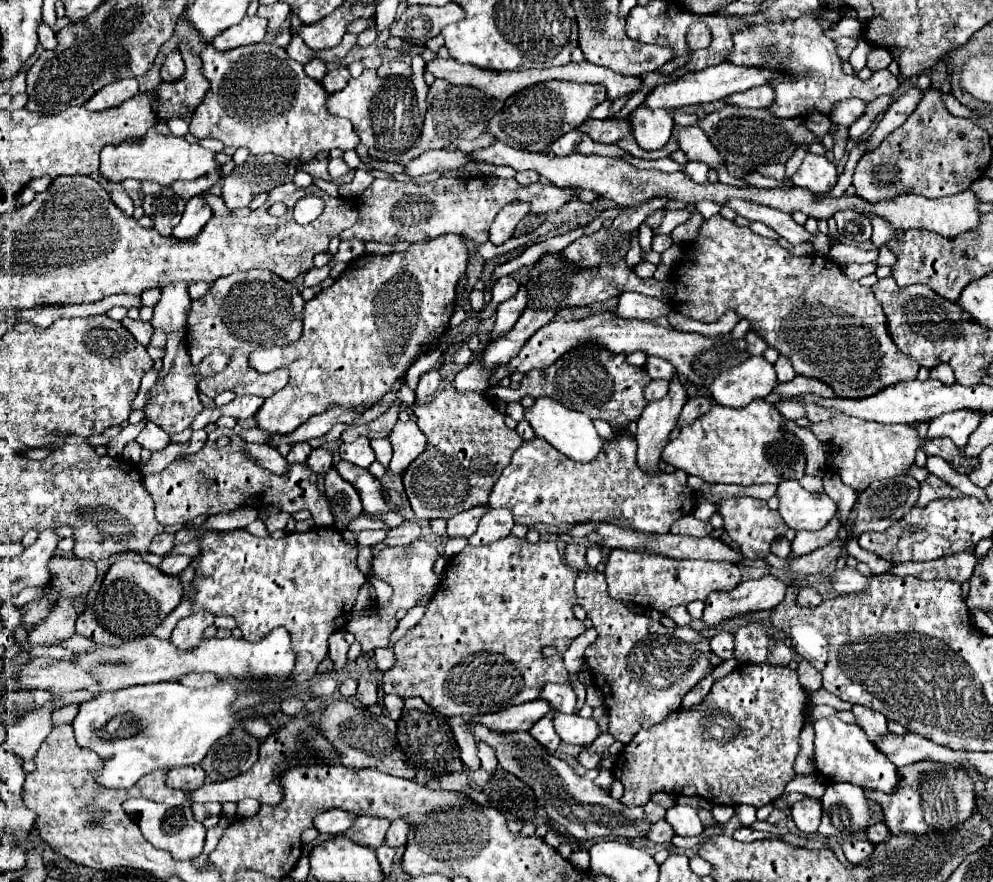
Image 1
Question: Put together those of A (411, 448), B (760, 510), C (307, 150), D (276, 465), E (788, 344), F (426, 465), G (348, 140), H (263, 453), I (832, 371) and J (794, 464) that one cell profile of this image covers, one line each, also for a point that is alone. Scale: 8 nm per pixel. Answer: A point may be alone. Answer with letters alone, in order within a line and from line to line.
A
B
C G
D H
E I
F
J

